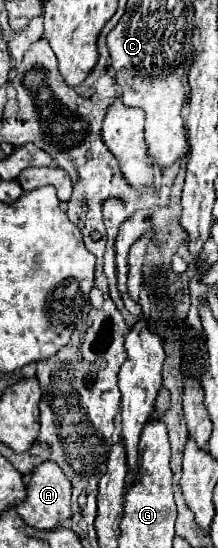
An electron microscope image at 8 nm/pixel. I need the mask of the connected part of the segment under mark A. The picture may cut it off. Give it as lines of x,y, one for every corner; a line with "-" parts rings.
42,462
30,474
30,482
26,486
26,498
24,502
16,504
16,512
24,518
24,522
28,522
28,526
48,530
70,518
70,494
72,486
68,478
64,478
60,466
56,466
56,462

